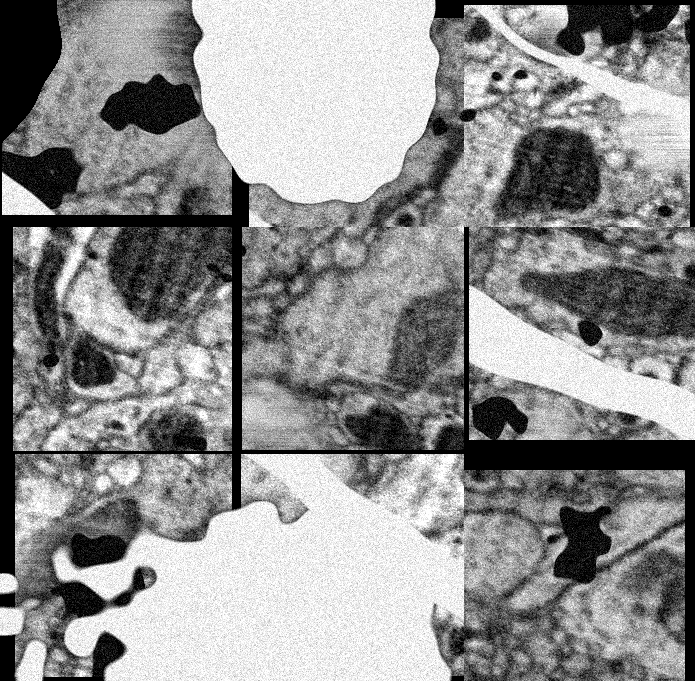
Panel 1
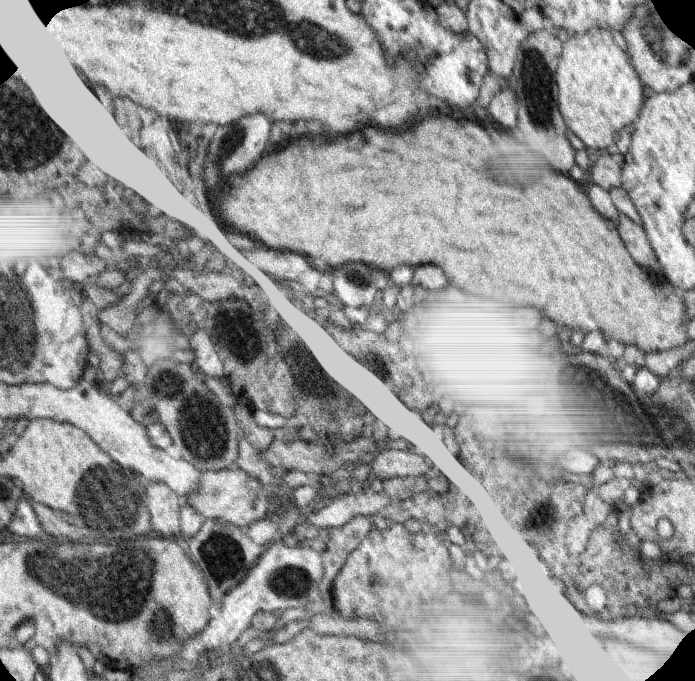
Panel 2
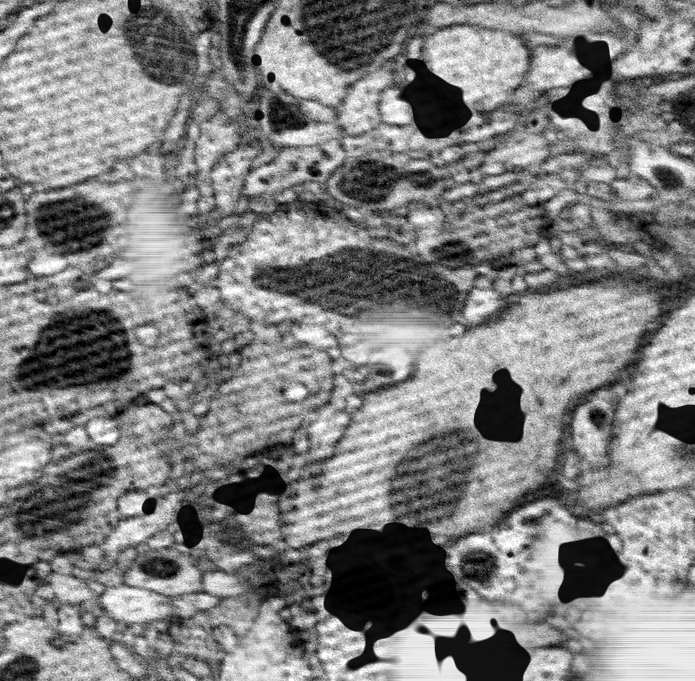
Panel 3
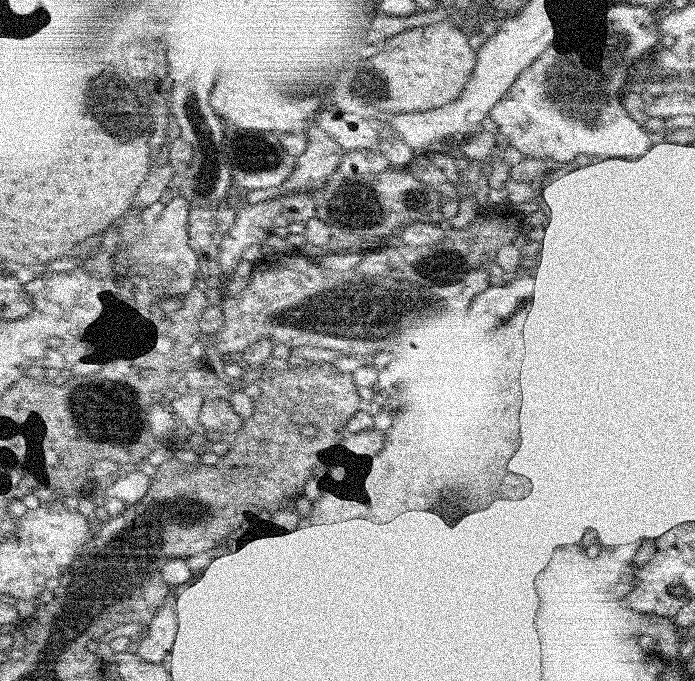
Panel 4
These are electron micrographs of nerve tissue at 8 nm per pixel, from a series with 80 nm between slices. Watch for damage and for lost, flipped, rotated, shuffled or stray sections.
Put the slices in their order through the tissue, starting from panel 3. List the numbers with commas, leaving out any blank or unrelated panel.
3, 1, 4, 2

